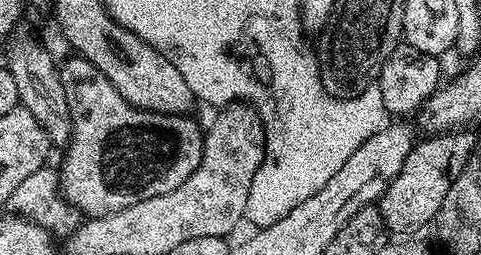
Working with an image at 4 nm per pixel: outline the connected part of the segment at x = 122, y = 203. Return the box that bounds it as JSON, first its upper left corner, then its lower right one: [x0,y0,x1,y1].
[59,58,203,217]

